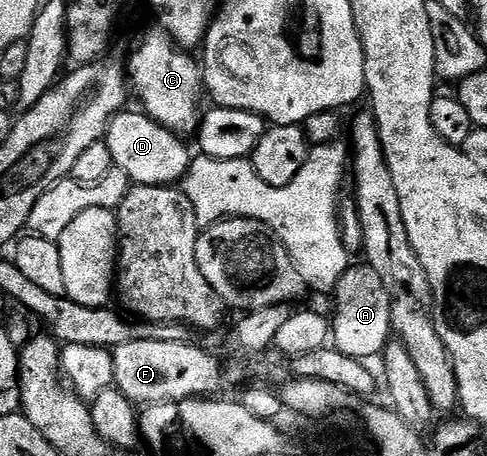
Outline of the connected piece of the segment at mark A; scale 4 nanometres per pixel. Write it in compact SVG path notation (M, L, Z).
M351 264L340 276L338 286L332 292L332 346L359 360L377 359L392 338L390 325L390 297L380 281L380 276L365 264Z

